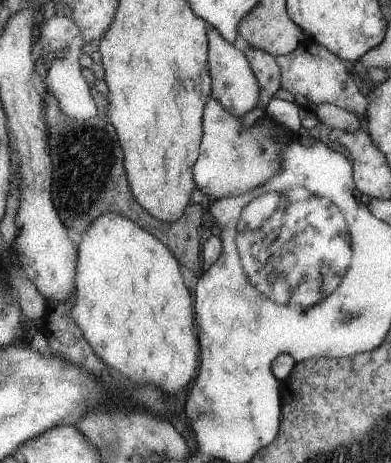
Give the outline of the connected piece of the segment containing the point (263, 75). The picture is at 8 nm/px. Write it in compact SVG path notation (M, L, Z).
M249 45L243 51L243 55L250 62L251 72L259 87L259 95L257 105L245 115L238 117L241 131L245 131L256 120L265 116L268 101L281 87L281 68L278 66L276 57L269 52L261 51L261 49Z

